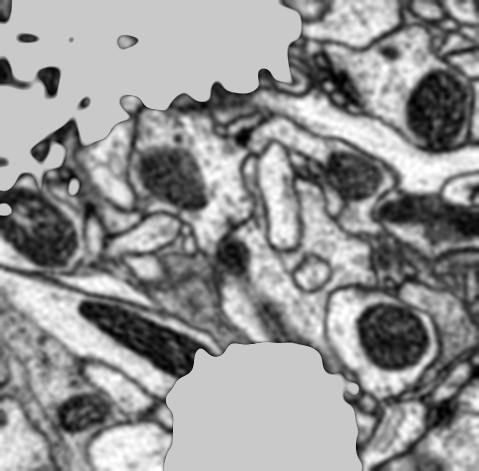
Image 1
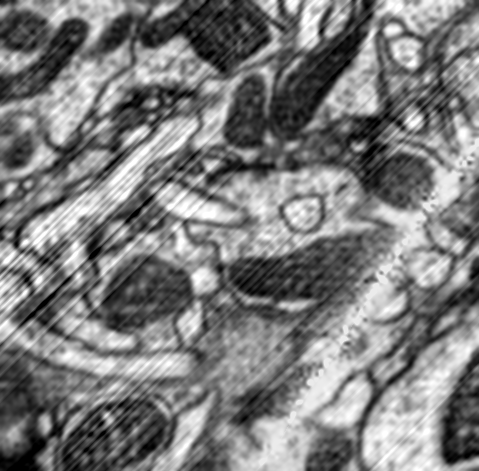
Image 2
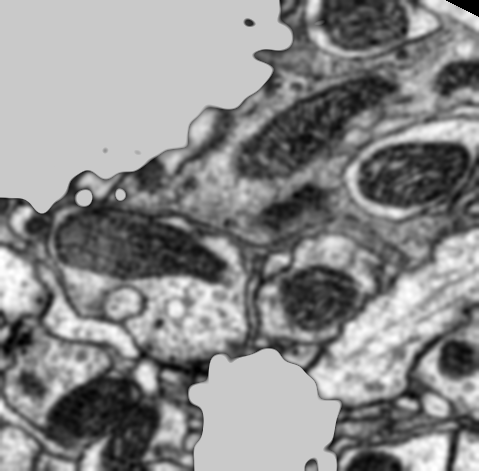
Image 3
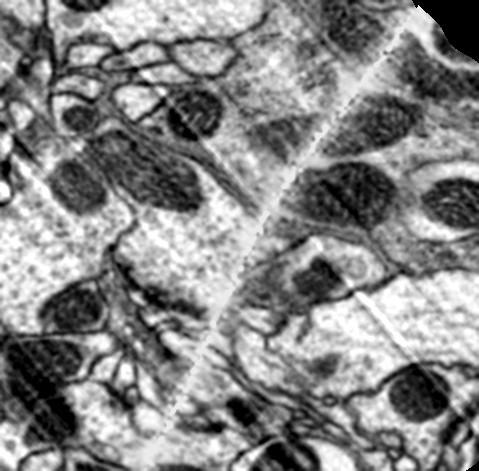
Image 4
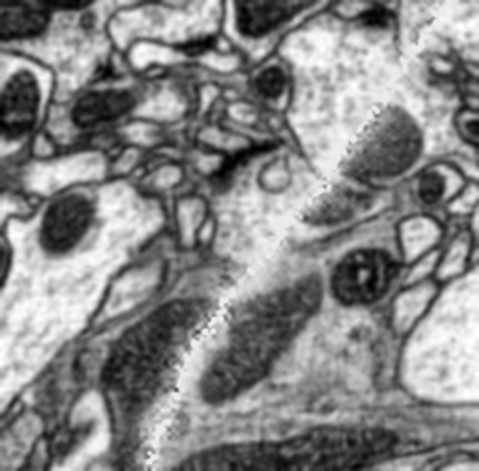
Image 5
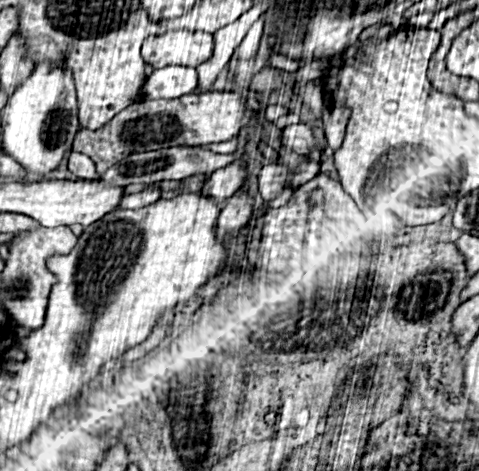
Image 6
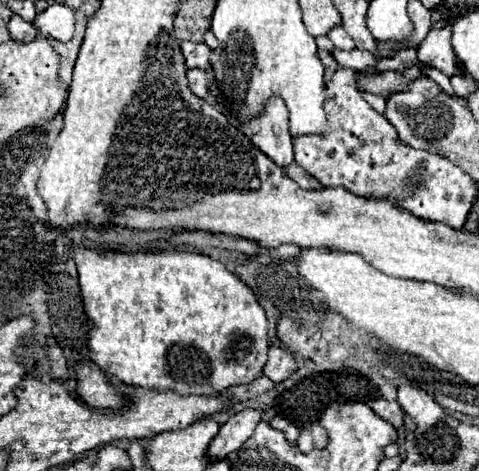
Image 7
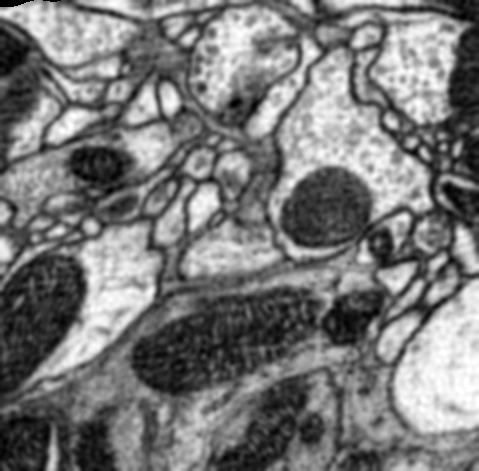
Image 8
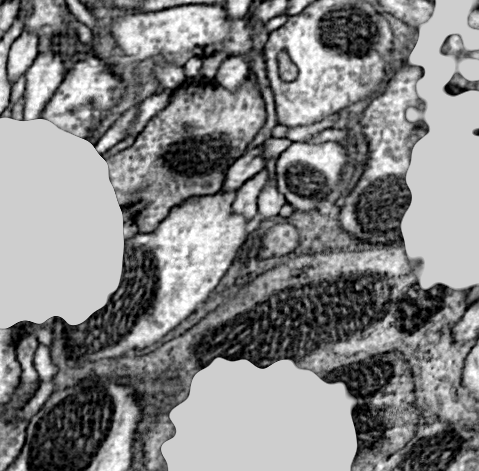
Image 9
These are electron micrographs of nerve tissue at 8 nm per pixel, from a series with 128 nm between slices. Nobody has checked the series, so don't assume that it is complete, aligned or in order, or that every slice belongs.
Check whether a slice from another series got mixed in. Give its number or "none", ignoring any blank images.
7

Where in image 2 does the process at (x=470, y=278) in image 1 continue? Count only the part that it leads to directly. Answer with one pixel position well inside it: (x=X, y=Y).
(x=413, y=116)

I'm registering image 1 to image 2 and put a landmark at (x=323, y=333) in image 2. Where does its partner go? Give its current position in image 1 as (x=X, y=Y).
(x=220, y=344)

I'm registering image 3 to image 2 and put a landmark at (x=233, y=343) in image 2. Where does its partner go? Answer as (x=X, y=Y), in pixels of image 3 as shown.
(x=251, y=213)

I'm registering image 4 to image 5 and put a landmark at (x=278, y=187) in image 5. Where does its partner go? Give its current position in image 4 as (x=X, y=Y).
(x=157, y=240)

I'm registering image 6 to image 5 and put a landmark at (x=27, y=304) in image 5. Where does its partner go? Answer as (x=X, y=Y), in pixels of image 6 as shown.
(x=69, y=329)

